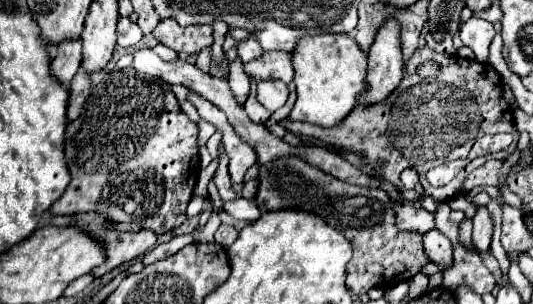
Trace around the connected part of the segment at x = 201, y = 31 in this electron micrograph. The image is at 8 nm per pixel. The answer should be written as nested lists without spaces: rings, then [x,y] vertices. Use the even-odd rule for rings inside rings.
[[[160,21],[152,32],[158,41],[166,47],[174,47],[180,53],[198,53],[202,47],[212,45],[212,27],[208,25],[194,25],[194,27],[180,27],[176,21]]]

